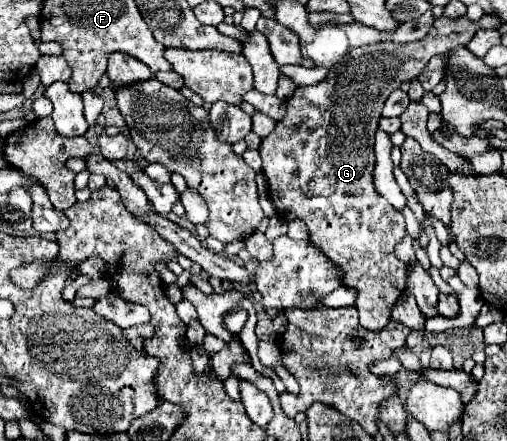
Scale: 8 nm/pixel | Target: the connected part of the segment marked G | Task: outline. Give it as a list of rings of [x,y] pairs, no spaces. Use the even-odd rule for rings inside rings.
[[[439,17],[435,19],[429,35],[421,41],[379,41],[351,49],[343,61],[331,67],[327,79],[317,85],[295,89],[295,93],[285,101],[285,117],[277,123],[273,133],[263,139],[259,147],[263,159],[263,175],[267,179],[269,195],[279,219],[293,221],[297,217],[305,221],[305,225],[309,227],[311,243],[319,247],[341,269],[341,283],[357,291],[355,307],[359,311],[359,323],[369,331],[383,329],[391,321],[391,307],[405,291],[409,269],[395,257],[395,245],[407,235],[405,217],[373,189],[373,137],[381,119],[383,103],[391,91],[415,79],[431,57],[443,55],[457,45],[467,45],[475,35],[473,31],[477,29],[487,27],[479,27],[479,23],[469,21],[469,17]]]

